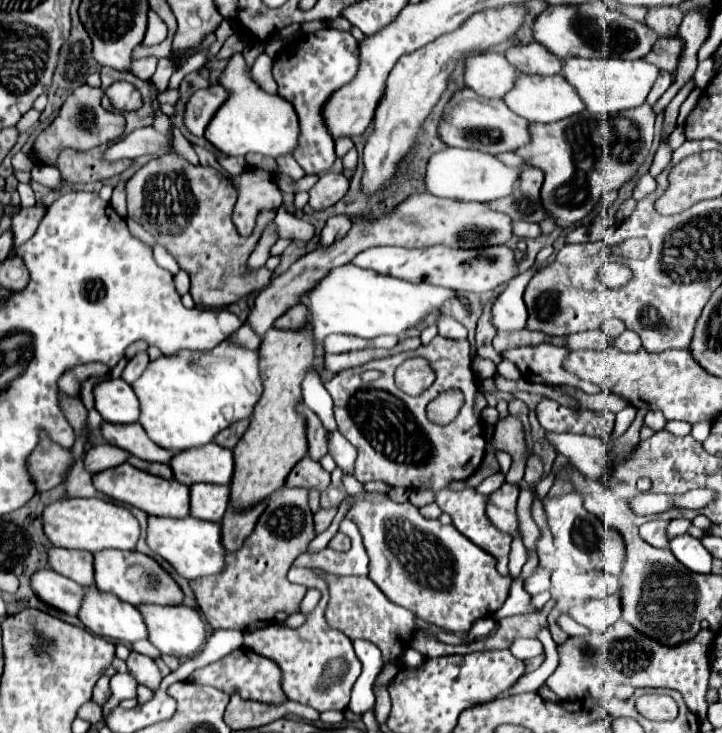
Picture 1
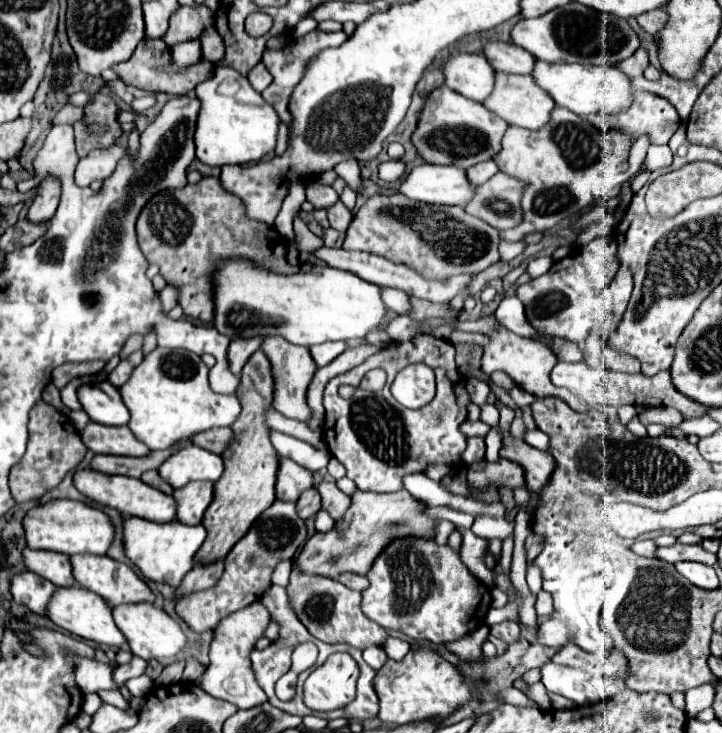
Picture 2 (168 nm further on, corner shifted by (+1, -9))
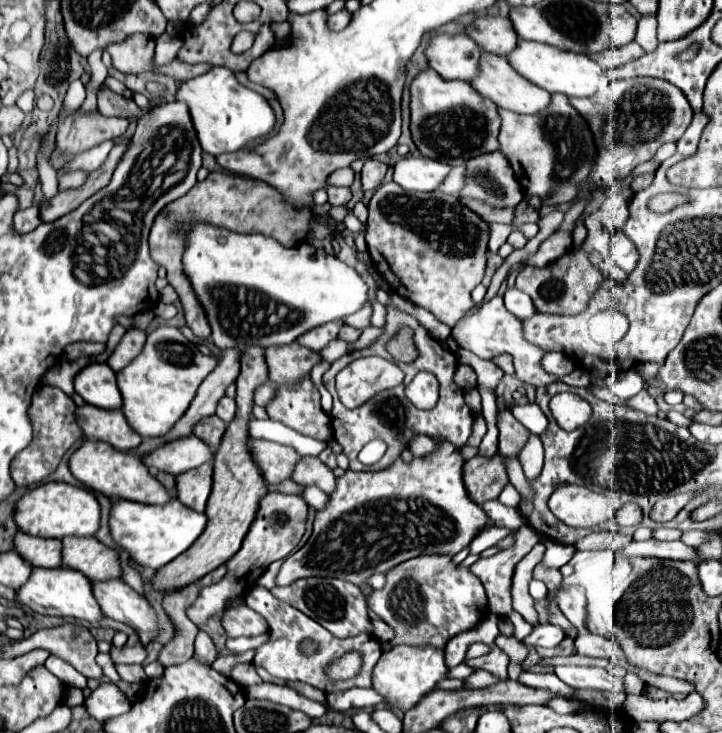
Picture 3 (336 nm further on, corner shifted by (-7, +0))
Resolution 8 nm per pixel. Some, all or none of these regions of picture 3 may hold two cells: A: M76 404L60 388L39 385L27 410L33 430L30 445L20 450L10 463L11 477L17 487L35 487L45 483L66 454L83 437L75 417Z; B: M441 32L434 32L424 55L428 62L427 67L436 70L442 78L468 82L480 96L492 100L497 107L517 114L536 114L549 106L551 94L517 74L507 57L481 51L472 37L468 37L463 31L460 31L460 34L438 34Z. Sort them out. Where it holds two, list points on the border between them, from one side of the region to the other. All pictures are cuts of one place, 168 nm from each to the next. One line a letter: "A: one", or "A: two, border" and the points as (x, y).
A: one
B: two, border (481, 51), (478, 59), (477, 74), (468, 82)

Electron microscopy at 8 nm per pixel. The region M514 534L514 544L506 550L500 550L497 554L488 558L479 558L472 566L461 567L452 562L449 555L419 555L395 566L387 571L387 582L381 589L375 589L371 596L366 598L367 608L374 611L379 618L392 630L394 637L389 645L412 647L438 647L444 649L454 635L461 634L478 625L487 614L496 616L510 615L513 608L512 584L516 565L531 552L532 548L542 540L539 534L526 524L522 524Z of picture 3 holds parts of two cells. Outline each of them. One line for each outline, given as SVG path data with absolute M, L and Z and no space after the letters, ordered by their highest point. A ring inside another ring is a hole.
M522 524L518 528L516 534L514 534L514 544L506 550L500 550L497 554L490 556L488 558L479 558L472 566L470 571L474 576L479 578L480 582L484 585L485 592L488 597L488 610L496 616L507 616L510 615L513 608L513 598L512 598L512 584L513 576L515 573L516 565L531 552L532 548L542 540L539 534L526 524Z
M419 555L417 558L411 558L395 566L393 570L387 571L386 575L386 585L383 585L381 589L375 589L375 592L366 598L366 605L394 630L394 637L389 641L389 645L393 647L432 646L444 649L454 635L474 628L489 614L488 597L482 582L472 574L470 567L455 564L449 555Z

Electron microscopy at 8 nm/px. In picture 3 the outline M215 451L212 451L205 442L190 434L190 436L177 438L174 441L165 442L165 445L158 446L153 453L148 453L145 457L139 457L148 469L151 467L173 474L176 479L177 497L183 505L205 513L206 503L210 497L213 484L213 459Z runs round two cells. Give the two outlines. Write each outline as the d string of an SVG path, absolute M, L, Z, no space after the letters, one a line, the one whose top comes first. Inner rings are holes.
M190 434L190 436L177 438L158 446L153 453L139 457L148 469L151 467L173 474L174 477L208 462L213 463L215 451L212 451L205 442Z
M208 462L175 476L177 497L183 505L205 513L213 484L213 463Z

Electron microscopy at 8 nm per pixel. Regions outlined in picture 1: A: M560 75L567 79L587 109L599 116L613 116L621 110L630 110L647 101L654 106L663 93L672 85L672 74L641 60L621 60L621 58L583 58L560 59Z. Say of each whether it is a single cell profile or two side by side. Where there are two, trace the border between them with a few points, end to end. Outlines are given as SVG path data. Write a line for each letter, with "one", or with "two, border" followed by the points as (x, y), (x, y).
A: two, border (660, 70), (650, 87), (646, 100)

